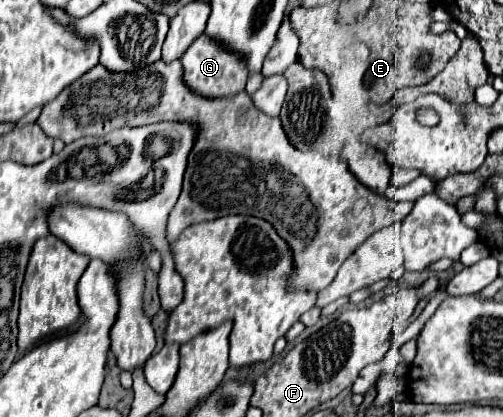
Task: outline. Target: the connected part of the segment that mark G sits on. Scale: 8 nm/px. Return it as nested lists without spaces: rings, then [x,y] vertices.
[[[199,35],[191,47],[185,51],[185,55],[181,57],[181,65],[183,65],[183,79],[189,85],[189,89],[193,89],[199,95],[205,97],[233,97],[241,91],[245,91],[245,83],[247,83],[247,63],[245,59],[235,53],[225,49],[219,41],[207,37],[207,35]]]

